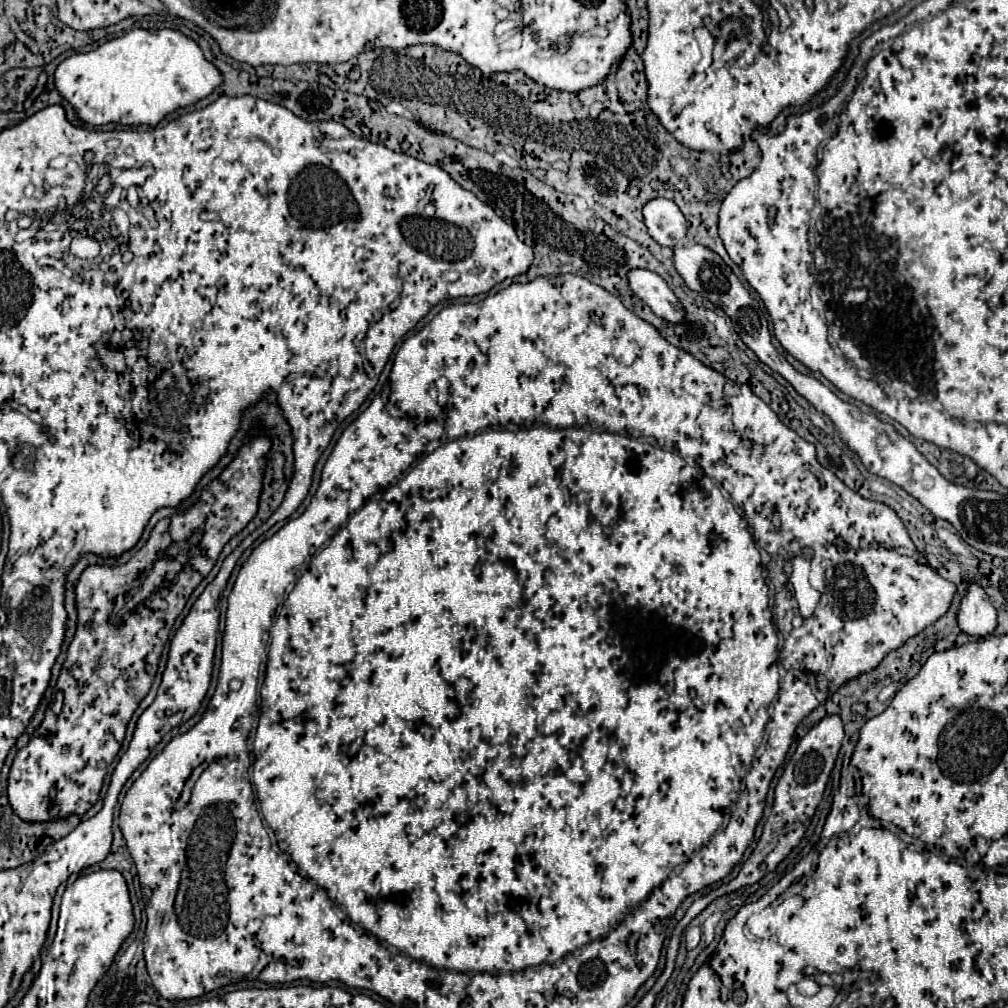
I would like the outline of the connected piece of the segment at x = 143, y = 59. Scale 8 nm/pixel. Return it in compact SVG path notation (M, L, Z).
M136 28L136 30L126 32L126 34L120 36L120 38L114 38L114 40L104 42L102 46L98 46L98 48L92 50L92 52L86 52L86 54L74 54L74 56L62 60L60 66L56 68L54 84L56 84L56 90L58 90L58 92L60 92L60 94L62 94L62 96L74 106L74 110L78 112L78 116L80 116L86 124L102 126L102 124L116 122L116 124L126 124L126 126L142 126L142 124L146 124L146 126L156 126L166 114L170 114L170 112L174 112L174 110L178 110L178 108L190 106L190 104L194 104L194 102L206 98L216 86L222 84L222 76L220 76L220 72L218 72L218 70L216 70L216 68L204 58L204 54L202 54L202 50L198 48L198 44L196 44L194 40L186 38L184 34L180 34L178 30L168 30L168 28L166 28L166 30L142 30L142 28Z

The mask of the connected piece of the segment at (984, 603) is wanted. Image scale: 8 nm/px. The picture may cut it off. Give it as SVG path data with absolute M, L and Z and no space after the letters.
M968 580L968 590L958 606L958 626L970 636L988 636L996 628L996 608L990 604L984 588Z

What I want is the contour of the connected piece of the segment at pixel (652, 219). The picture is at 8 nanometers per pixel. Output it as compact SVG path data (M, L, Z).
M666 198L650 200L644 206L644 224L660 246L674 248L686 236L686 218L680 208Z

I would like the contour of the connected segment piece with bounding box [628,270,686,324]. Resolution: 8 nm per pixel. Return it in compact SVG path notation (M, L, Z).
M634 270L628 274L628 282L630 282L632 292L644 304L648 304L656 316L672 324L680 324L684 320L686 316L684 306L658 274L650 270Z

